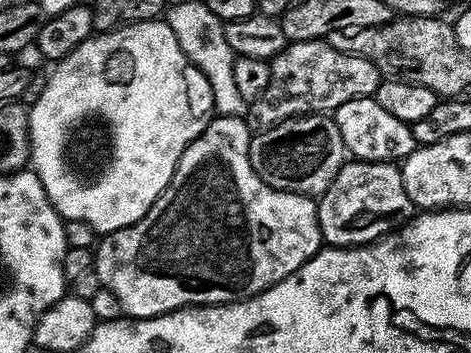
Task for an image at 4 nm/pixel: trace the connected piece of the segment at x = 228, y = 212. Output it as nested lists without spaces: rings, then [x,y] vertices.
[[[218,115],[211,118],[210,124],[186,146],[176,169],[172,173],[172,181],[156,197],[152,209],[140,217],[131,227],[125,227],[119,231],[111,231],[103,234],[97,240],[94,251],[94,272],[101,286],[107,287],[112,293],[116,293],[116,301],[120,301],[123,312],[132,319],[147,319],[163,315],[169,311],[176,311],[180,307],[192,307],[195,305],[209,305],[211,303],[235,303],[241,299],[247,299],[258,295],[264,289],[276,285],[276,281],[284,281],[288,273],[296,273],[300,265],[304,265],[323,246],[322,230],[318,224],[318,204],[311,196],[297,195],[291,191],[272,189],[252,169],[250,160],[250,136],[252,132],[245,118],[237,115]]]

